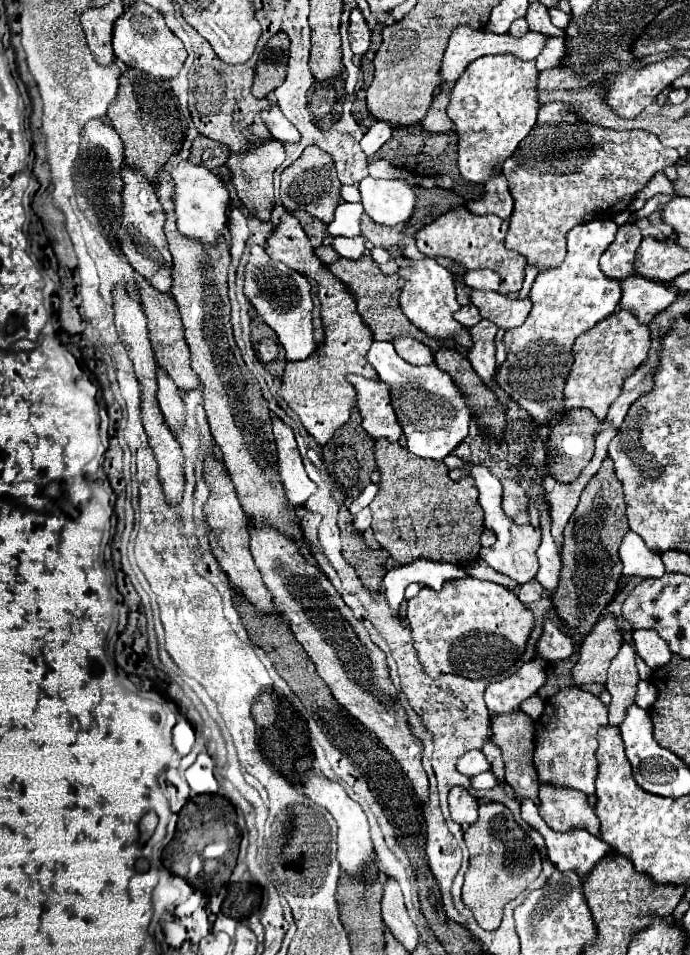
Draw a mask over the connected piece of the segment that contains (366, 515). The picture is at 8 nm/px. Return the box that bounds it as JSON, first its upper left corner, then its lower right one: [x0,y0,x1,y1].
[354,508,372,532]

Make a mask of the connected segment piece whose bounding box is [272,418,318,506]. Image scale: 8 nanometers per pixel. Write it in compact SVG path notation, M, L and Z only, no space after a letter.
M274 418L272 432L276 438L276 446L278 446L280 478L286 488L286 498L290 504L300 506L306 502L306 498L310 498L310 494L314 494L314 490L318 486L308 478L308 474L304 470L292 428L286 422L282 422L280 418Z

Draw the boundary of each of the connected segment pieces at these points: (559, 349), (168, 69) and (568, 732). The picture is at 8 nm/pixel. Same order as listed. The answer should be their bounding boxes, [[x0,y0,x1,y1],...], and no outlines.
[[496,222,622,428],[112,2,188,80],[534,688,608,796]]

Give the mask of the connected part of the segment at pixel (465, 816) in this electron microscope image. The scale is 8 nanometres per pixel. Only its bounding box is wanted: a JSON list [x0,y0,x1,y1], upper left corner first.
[448,786,478,826]

